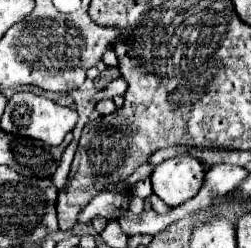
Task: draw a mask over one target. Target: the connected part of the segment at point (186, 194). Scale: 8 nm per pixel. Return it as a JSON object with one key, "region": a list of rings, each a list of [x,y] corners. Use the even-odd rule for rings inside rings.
{"region":[[[188,156],[164,160],[152,172],[154,194],[172,208],[194,198],[202,186],[202,180],[204,164]]]}

